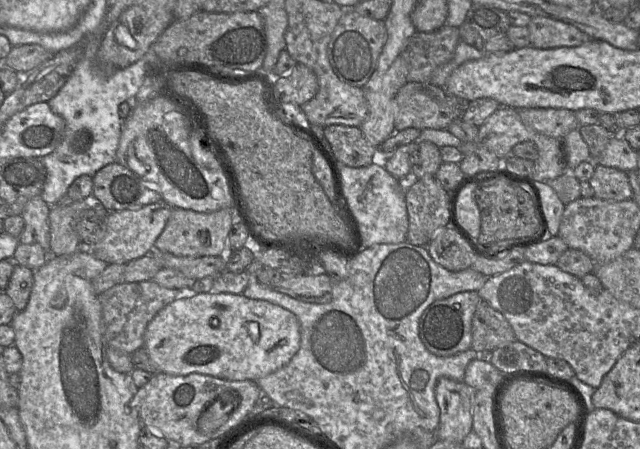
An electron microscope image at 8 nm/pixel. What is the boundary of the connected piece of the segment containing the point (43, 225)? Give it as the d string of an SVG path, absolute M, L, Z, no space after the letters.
M40 196L31 198L24 206L21 216L24 219L24 230L19 236L20 243L37 243L49 253L50 228L49 212L51 205L47 204Z

